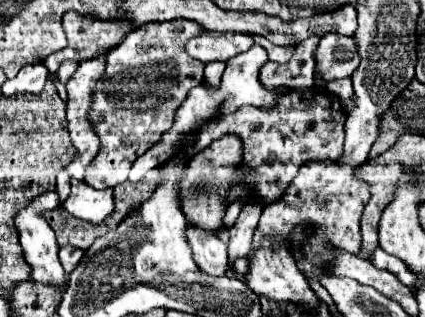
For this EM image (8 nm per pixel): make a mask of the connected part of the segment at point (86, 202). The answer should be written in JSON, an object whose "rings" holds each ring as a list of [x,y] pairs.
{"rings":[[[75,181],[71,187],[71,195],[63,203],[63,207],[79,219],[85,219],[89,223],[101,223],[115,211],[113,189],[97,191],[85,181]]]}

